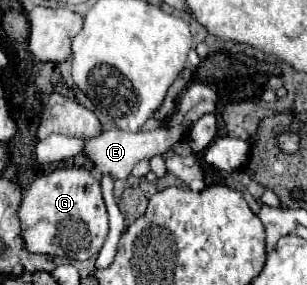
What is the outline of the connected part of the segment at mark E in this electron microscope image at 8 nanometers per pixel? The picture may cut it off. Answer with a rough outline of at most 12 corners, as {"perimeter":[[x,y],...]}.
{"perimeter":[[191,123],[103,131],[83,153],[99,173],[125,179],[141,159],[165,155]]}

